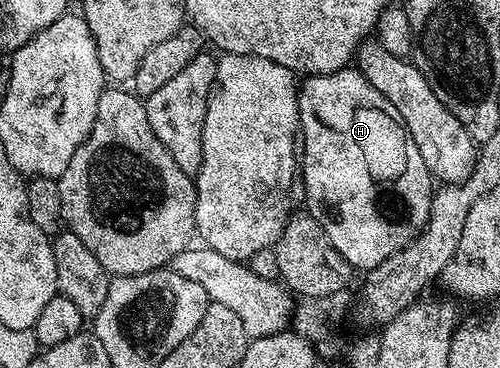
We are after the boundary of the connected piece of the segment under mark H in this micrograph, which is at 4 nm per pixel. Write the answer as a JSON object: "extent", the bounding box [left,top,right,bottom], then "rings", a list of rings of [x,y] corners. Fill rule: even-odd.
{"extent":[299,69,433,272],"rings":[[[344,69],[304,78],[299,89],[299,126],[301,128],[301,174],[306,210],[323,226],[333,249],[337,249],[337,253],[341,253],[341,257],[345,257],[345,261],[351,268],[359,270],[360,267],[360,272],[369,272],[375,267],[379,267],[391,254],[397,254],[402,250],[404,244],[419,236],[430,217],[430,203],[433,194],[432,173],[421,157],[421,149],[417,149],[413,137],[408,133],[401,113],[397,113],[397,109],[393,109],[391,102],[377,88],[369,85],[369,81],[365,81],[365,77],[358,69]]]}

